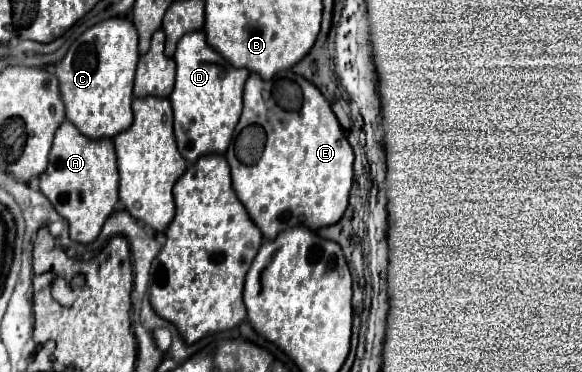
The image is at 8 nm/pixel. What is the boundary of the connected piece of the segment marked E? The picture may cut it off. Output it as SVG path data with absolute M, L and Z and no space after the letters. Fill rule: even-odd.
M251 74L247 78L245 94L243 94L243 114L237 124L237 136L233 140L237 156L229 158L233 172L231 176L235 182L233 188L265 238L275 238L275 234L299 224L311 230L319 230L321 226L335 224L347 208L347 198L353 184L353 150L347 142L345 130L341 128L337 116L331 110L331 104L313 82L305 80L299 74L297 74L297 82L303 88L303 108L299 112L285 112L275 104L273 98L265 100L265 82L261 82L257 74ZM259 128L265 130L265 136L245 136L247 134L245 130L259 130Z

